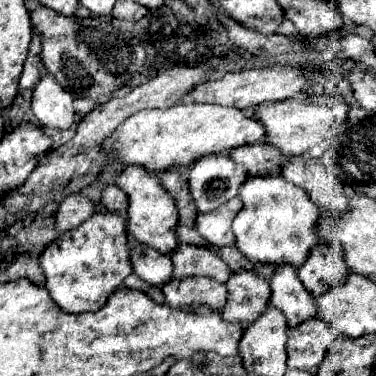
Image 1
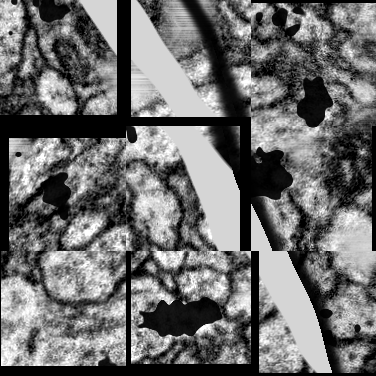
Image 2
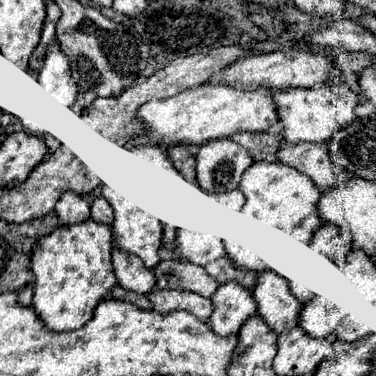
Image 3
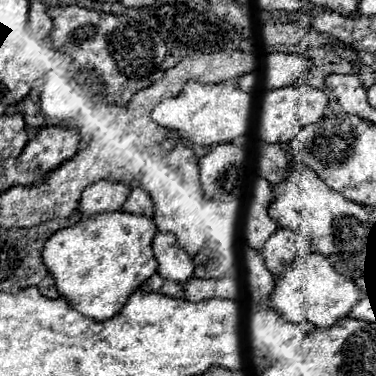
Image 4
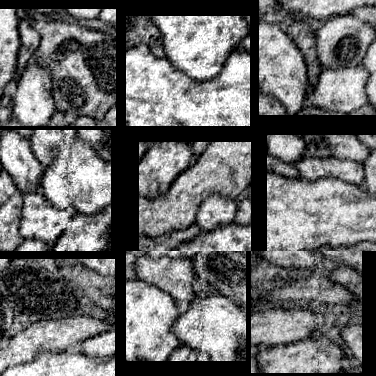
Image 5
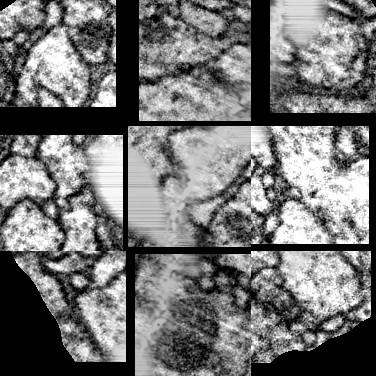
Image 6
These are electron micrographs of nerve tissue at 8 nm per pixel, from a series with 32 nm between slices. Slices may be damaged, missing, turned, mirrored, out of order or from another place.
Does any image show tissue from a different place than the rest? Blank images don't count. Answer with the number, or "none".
6

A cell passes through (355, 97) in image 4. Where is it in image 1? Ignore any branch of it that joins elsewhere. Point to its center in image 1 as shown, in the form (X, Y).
(367, 89)

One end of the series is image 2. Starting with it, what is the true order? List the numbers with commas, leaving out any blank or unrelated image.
2, 1, 3, 5, 4

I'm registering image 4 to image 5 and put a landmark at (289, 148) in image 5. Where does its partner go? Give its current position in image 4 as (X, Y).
(181, 270)

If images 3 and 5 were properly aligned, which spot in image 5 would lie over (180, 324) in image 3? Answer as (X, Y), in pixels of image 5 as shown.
(331, 193)

